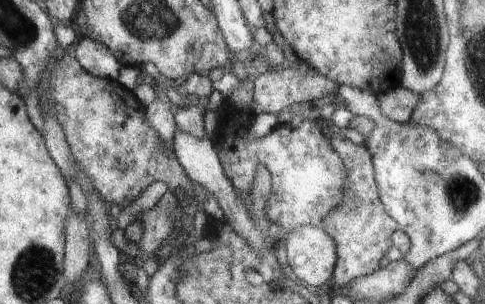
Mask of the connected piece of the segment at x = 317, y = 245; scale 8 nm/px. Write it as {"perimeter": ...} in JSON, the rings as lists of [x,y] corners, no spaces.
{"perimeter":[[[301,226],[290,231],[281,243],[281,255],[290,275],[297,281],[312,287],[326,287],[330,284],[336,266],[337,254],[334,241],[322,227]]]}

